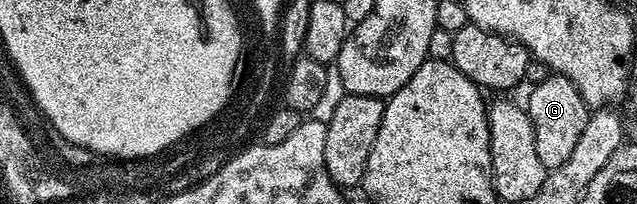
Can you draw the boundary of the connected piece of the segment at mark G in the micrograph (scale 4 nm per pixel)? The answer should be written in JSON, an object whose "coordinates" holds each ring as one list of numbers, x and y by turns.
{"coordinates":[[550,73,547,81,536,84,530,91,533,92,529,95,527,110,535,129,535,150,545,168,552,169,563,165,563,161,575,153,575,145,579,137,583,137,583,129,587,129,591,108,585,104,579,89,566,75]]}

